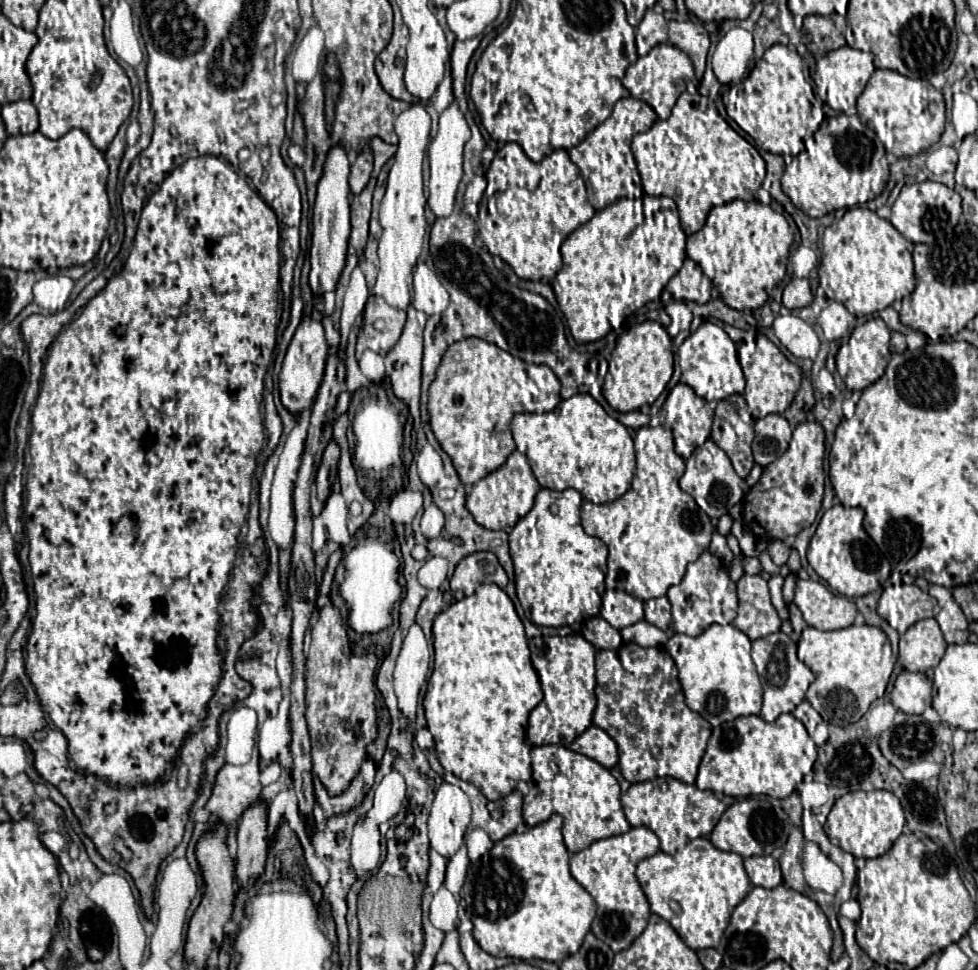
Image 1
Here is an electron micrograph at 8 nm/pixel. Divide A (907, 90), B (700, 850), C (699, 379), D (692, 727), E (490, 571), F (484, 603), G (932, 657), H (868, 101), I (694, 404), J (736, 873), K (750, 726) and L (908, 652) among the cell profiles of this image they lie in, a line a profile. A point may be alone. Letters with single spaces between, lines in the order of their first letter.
A H
B J
C
D
E
F
G L
I
K

